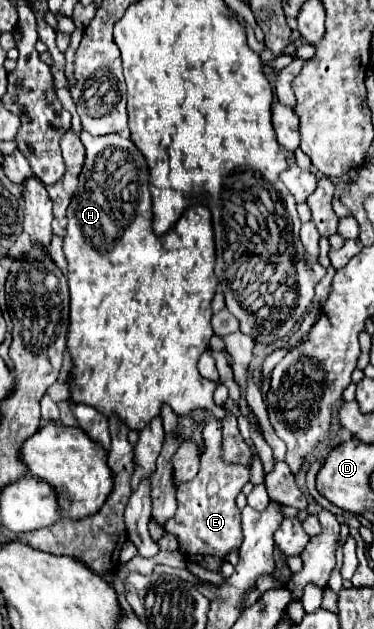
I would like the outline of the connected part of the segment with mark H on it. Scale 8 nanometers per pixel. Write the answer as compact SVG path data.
M81 132L79 136L87 156L79 176L79 192L67 210L69 224L63 240L71 294L67 330L67 350L73 364L69 370L71 402L93 406L107 418L115 414L129 430L137 432L161 414L163 404L169 404L175 416L205 408L222 420L226 410L213 402L213 392L219 382L205 380L197 370L197 360L213 336L211 298L217 288L217 278L213 272L215 244L211 214L205 206L197 204L181 216L175 228L157 238L151 228L149 168L131 138L119 134L97 138L89 132Z

